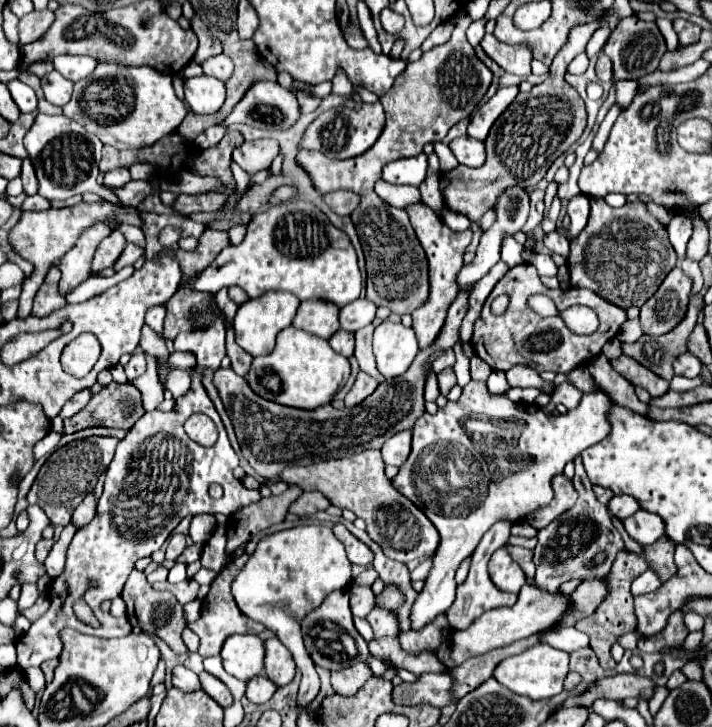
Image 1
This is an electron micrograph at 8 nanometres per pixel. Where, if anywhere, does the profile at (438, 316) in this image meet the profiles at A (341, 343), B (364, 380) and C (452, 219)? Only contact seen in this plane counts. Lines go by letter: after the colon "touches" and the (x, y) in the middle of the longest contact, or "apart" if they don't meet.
A: apart
B: apart
C: touches (452, 229)

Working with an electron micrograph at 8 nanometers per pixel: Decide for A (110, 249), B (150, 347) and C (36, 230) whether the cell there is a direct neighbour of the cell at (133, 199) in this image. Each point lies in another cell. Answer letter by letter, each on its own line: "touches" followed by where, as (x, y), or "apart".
A: apart
B: apart
C: touches (129, 206)

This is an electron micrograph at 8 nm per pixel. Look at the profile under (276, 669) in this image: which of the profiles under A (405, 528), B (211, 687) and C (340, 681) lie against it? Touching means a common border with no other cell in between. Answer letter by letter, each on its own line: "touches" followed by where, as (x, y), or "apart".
A: apart
B: apart
C: apart

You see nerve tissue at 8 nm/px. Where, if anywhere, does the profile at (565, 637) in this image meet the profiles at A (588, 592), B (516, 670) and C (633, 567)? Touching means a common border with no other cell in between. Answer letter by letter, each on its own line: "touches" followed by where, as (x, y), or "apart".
A: touches (566, 625)
B: touches (554, 647)
C: touches (584, 633)

